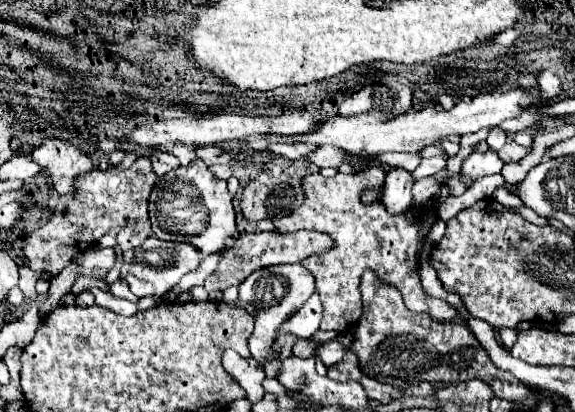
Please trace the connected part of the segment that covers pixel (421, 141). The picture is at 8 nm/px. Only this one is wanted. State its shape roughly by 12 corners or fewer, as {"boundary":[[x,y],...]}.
{"boundary":[[484,91],[450,111],[328,117],[308,139],[354,155],[412,151],[496,127],[532,91]]}

